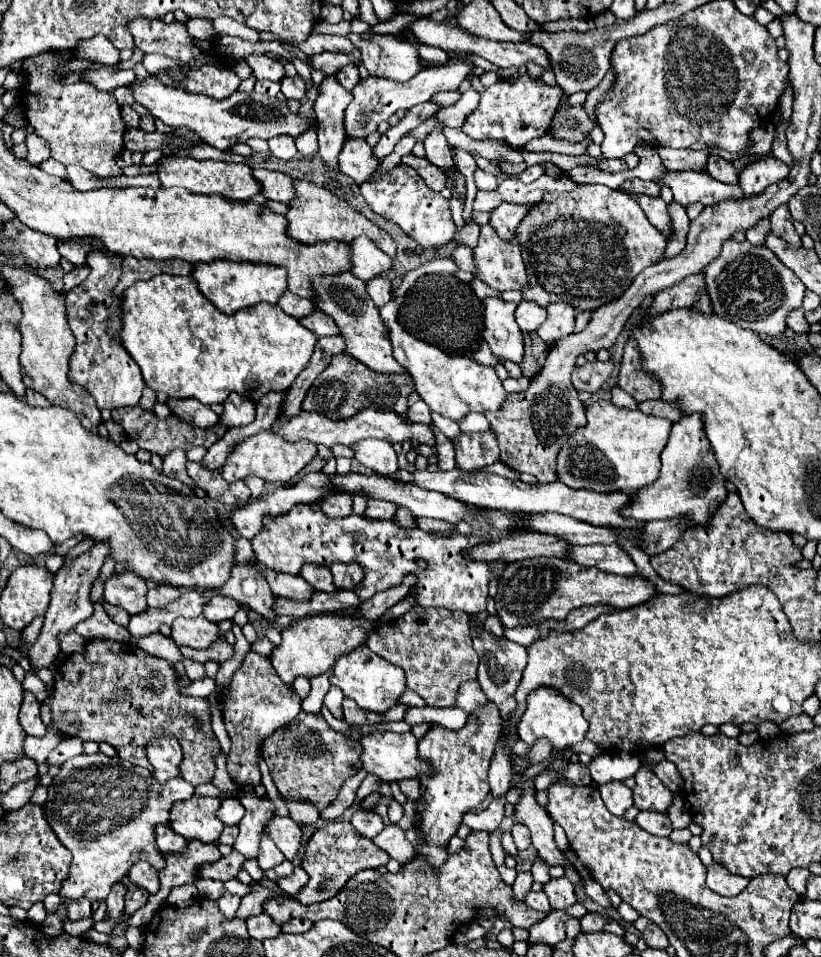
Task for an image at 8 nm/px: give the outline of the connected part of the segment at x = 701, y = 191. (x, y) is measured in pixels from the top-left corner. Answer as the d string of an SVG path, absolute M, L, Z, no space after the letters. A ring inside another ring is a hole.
M693 169L675 171L675 173L667 173L661 179L655 179L655 183L659 183L661 187L663 185L669 187L673 191L675 201L681 203L683 207L691 203L701 203L709 207L725 199L743 197L743 191L739 185L719 183L717 179L709 177L707 171L693 171Z

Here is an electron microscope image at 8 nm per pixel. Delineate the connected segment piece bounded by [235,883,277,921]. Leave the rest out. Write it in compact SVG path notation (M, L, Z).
M251 883L251 887L255 887L255 891L251 891L249 895L245 895L241 899L241 907L237 911L237 919L249 919L253 915L261 915L263 911L263 903L269 899L269 897L277 897L277 893L273 893L271 889L259 885L259 883Z

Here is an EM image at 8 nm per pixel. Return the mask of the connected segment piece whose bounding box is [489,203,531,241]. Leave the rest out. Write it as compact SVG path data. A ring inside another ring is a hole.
M501 203L489 217L491 227L497 231L497 235L501 235L501 239L509 241L515 235L517 225L521 223L521 219L529 213L531 205L513 205L513 203Z

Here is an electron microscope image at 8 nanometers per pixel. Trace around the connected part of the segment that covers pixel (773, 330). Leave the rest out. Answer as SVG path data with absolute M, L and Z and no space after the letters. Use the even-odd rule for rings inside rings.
M733 239L723 243L721 255L707 265L707 293L713 303L713 313L729 319L741 329L755 331L757 335L779 337L787 325L785 317L801 307L805 285L793 275L775 255L763 245L751 245L749 241L737 243Z

